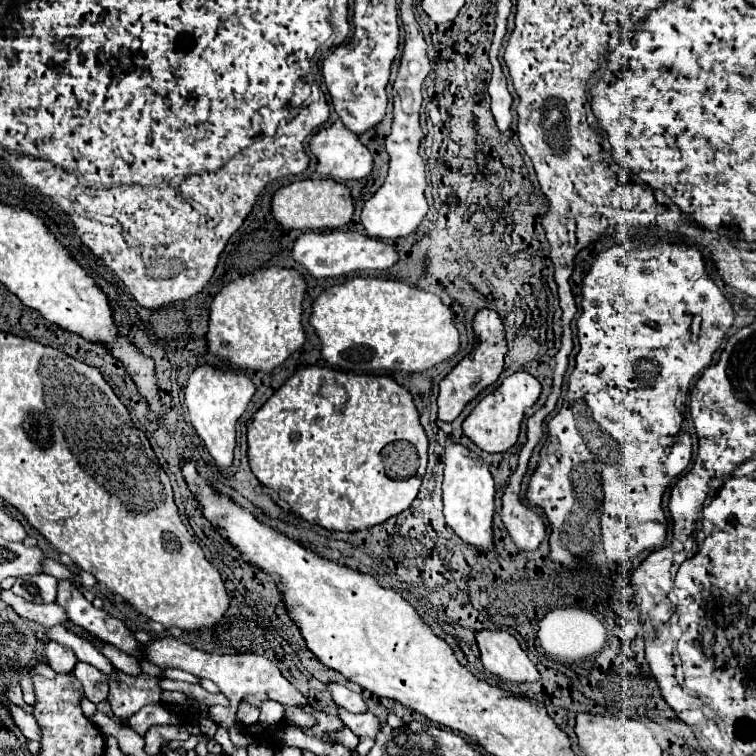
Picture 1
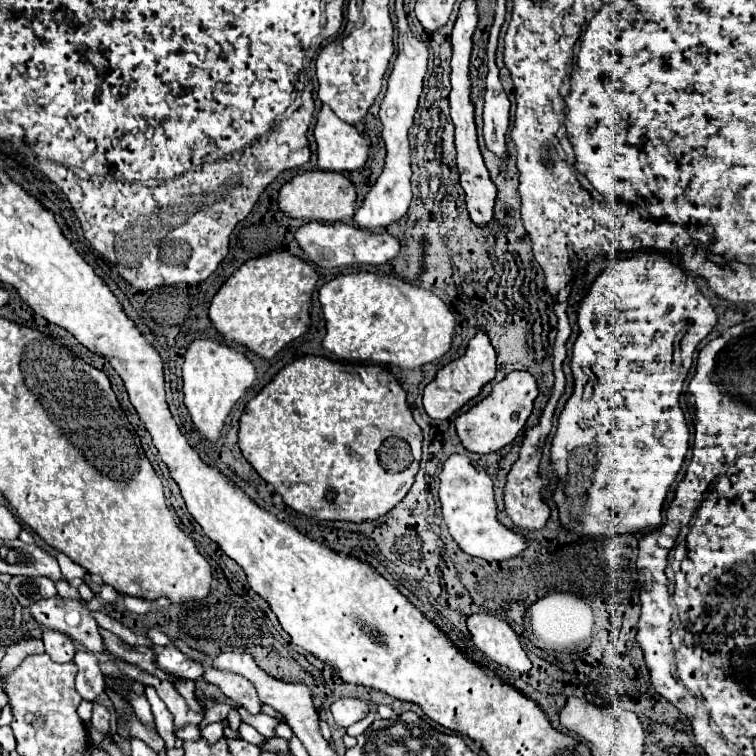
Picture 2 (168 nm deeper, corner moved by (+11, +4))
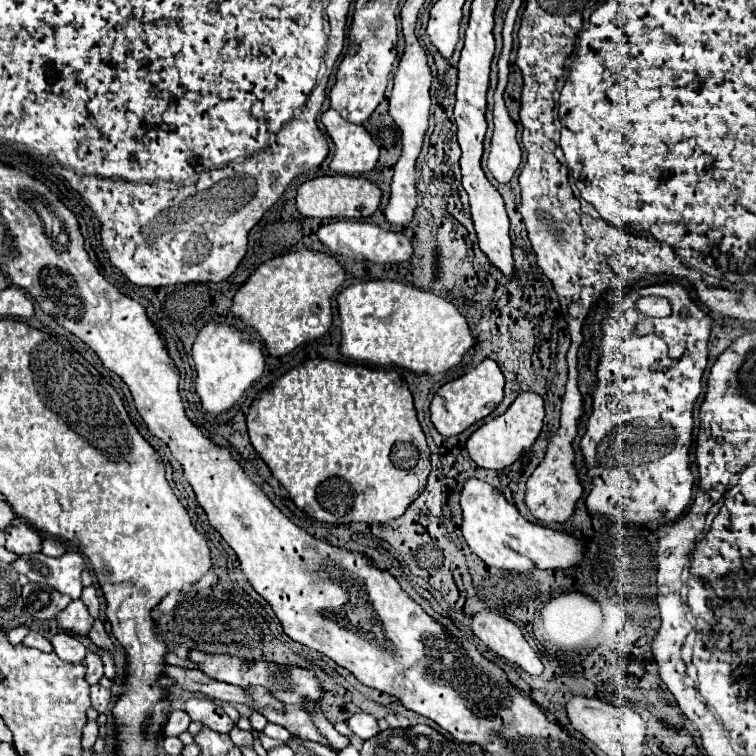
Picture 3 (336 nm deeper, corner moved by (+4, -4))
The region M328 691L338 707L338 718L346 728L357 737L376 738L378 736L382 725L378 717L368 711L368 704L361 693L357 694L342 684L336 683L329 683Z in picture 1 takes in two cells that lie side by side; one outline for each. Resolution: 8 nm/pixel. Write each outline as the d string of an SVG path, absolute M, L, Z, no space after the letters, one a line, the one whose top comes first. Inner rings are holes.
M329 683L328 691L332 694L337 707L341 707L347 712L360 714L368 711L368 704L366 704L365 697L361 693L357 694L342 684L336 683Z
M338 707L338 718L341 719L343 725L350 729L357 737L368 736L376 738L380 732L382 725L377 716L367 711L365 713L351 713L343 708Z

